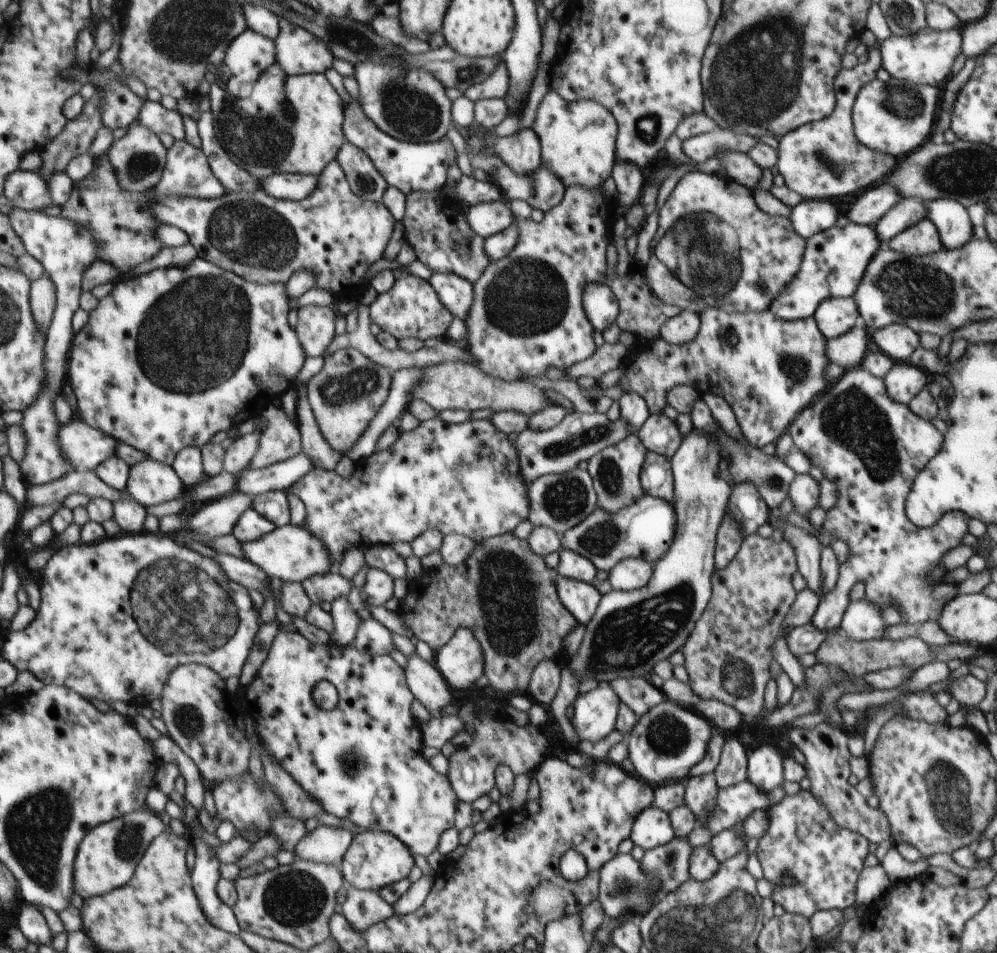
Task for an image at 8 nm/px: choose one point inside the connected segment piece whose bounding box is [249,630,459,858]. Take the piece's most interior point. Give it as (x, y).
(362, 760)

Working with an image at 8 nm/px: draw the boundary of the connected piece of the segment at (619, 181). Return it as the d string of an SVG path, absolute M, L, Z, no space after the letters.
M617 158L611 176L614 177L619 190L619 205L632 205L642 196L644 176L635 164Z

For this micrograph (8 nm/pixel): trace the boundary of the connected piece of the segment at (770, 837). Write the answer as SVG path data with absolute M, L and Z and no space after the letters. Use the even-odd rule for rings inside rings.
M801 790L795 796L785 796L778 804L768 810L768 829L761 837L755 850L763 868L763 877L772 882L774 890L771 899L783 906L788 913L802 915L807 919L818 911L850 908L856 905L856 887L860 873L864 868L865 858L870 850L870 841L860 833L839 827L823 804L807 790ZM785 875L791 877L791 883L785 887Z

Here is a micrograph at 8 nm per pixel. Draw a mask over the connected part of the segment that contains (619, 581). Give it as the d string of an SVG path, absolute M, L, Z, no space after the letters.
M630 557L621 560L610 572L610 584L617 591L633 591L648 584L655 564L650 561Z

